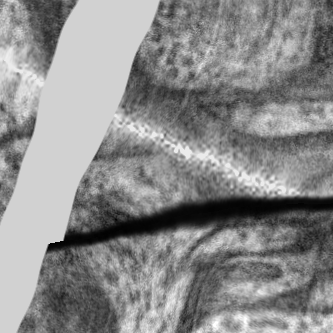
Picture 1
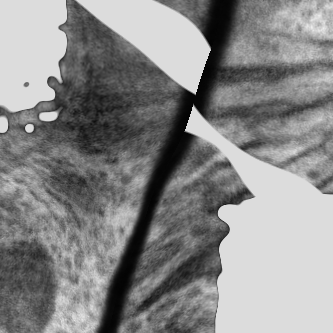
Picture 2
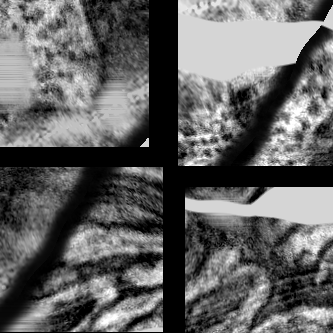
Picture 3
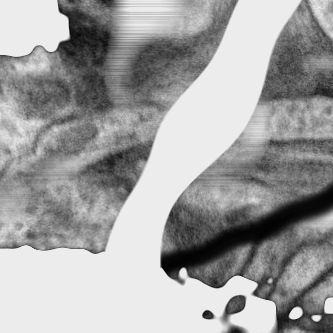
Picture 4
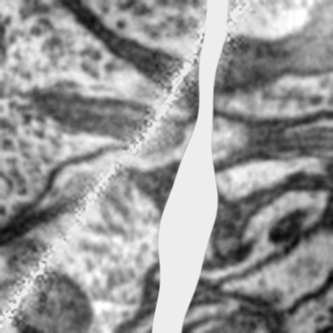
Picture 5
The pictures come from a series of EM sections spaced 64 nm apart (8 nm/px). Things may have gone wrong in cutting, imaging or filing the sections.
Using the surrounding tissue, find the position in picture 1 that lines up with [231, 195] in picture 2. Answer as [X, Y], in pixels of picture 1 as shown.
[325, 230]

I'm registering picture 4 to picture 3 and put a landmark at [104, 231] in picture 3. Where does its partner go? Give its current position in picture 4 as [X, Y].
[291, 192]

